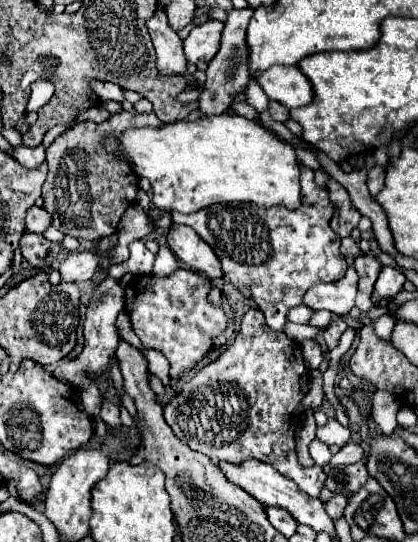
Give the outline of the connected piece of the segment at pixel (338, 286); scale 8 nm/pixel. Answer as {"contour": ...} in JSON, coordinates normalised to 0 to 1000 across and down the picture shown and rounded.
{"contour":[[[837,491],[828,509],[794,520],[794,524],[756,524],[727,542],[727,561],[751,568],[751,572],[789,572],[809,583],[828,583],[837,568],[847,565],[856,535],[856,509],[847,494]]]}

